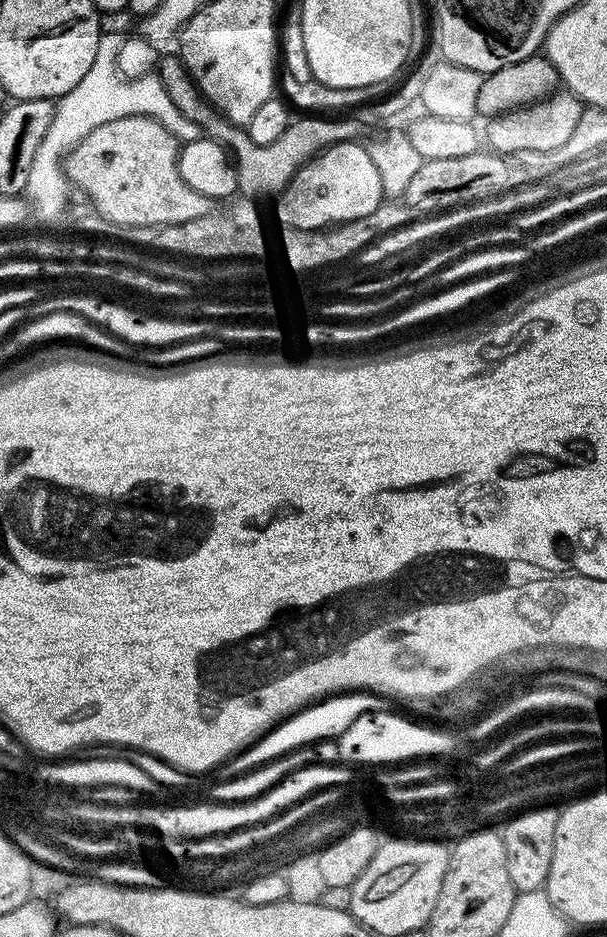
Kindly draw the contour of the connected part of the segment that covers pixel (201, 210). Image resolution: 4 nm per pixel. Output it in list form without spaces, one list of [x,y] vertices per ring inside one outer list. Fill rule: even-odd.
[[[127,116],[91,130],[86,138],[68,153],[63,161],[63,170],[69,181],[81,188],[92,199],[97,213],[107,220],[109,225],[150,226],[159,228],[161,224],[181,224],[193,218],[202,218],[202,214],[211,212],[214,200],[201,193],[196,193],[179,176],[180,148],[176,137],[150,116]]]

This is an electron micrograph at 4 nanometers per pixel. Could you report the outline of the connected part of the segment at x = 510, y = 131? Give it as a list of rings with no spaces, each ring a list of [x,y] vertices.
[[[553,91],[535,103],[528,103],[524,107],[513,108],[503,115],[491,117],[487,121],[487,147],[497,154],[509,154],[508,152],[523,154],[526,150],[535,152],[558,150],[558,146],[565,144],[570,134],[574,134],[574,126],[578,126],[578,118],[582,118],[584,110],[585,105],[573,92]]]

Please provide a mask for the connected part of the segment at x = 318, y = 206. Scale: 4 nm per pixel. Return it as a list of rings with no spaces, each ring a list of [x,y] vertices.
[[[354,140],[332,144],[304,163],[275,201],[278,225],[302,230],[339,226],[348,220],[366,218],[366,214],[385,203],[382,174],[373,153],[362,145]]]

